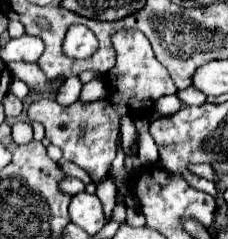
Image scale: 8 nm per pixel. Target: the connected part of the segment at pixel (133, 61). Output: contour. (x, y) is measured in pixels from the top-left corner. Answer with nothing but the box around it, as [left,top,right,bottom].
[28,29,176,183]

